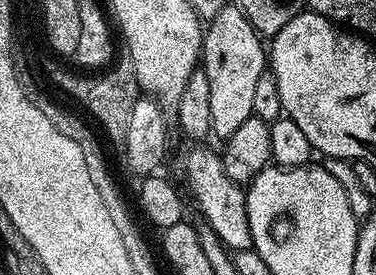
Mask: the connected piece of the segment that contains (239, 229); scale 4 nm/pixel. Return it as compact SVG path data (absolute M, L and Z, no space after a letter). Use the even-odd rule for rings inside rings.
M194 145L191 147L194 147L191 149L190 152L187 153L186 155L186 187L185 190L188 192L190 190L190 195L192 198L194 198L194 203L196 206L198 206L198 211L200 214L203 215L204 218L204 223L205 226L210 227L213 229L213 231L216 233L216 237L220 237L220 241L223 243L224 246L226 246L227 249L229 249L231 252L236 252L236 251L248 251L251 250L254 246L254 242L252 241L252 229L248 229L248 209L246 208L246 192L243 190L239 184L234 183L232 181L232 177L228 177L228 173L224 169L224 165L222 164L222 157L221 154L217 150L215 151L209 151L208 148L202 147L206 145Z

